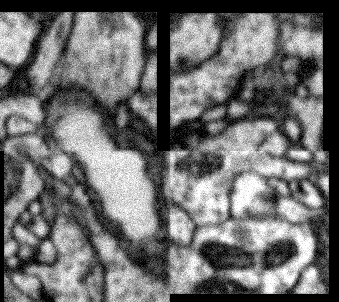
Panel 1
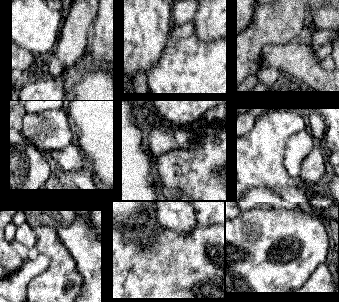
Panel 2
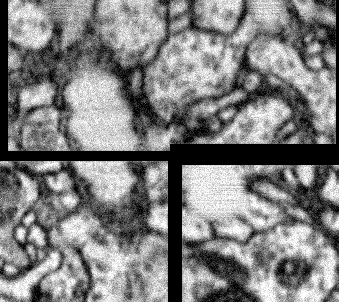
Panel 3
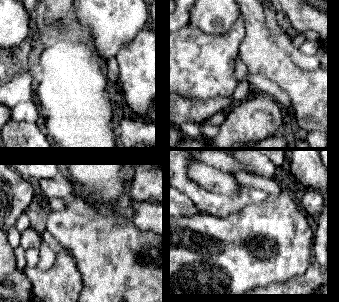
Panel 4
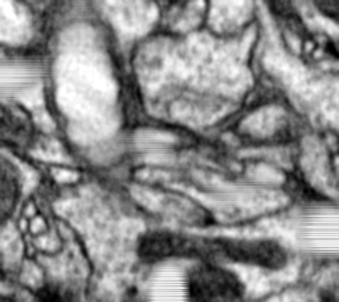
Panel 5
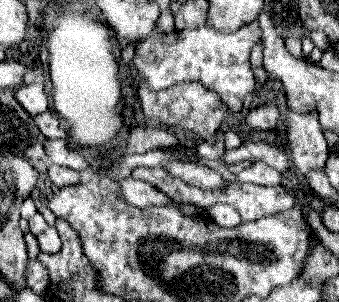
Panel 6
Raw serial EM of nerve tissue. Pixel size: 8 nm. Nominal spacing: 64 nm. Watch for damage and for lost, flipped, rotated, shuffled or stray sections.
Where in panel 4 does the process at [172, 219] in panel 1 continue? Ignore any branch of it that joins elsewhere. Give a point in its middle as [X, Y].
[151, 216]

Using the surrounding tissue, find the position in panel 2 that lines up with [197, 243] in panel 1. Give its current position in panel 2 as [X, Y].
[205, 246]

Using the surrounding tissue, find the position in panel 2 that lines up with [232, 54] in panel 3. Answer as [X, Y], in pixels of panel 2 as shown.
[245, 51]

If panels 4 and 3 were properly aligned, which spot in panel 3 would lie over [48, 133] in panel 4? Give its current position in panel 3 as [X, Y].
[71, 137]

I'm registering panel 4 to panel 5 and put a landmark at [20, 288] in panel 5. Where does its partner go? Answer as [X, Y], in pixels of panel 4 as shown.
[12, 301]

